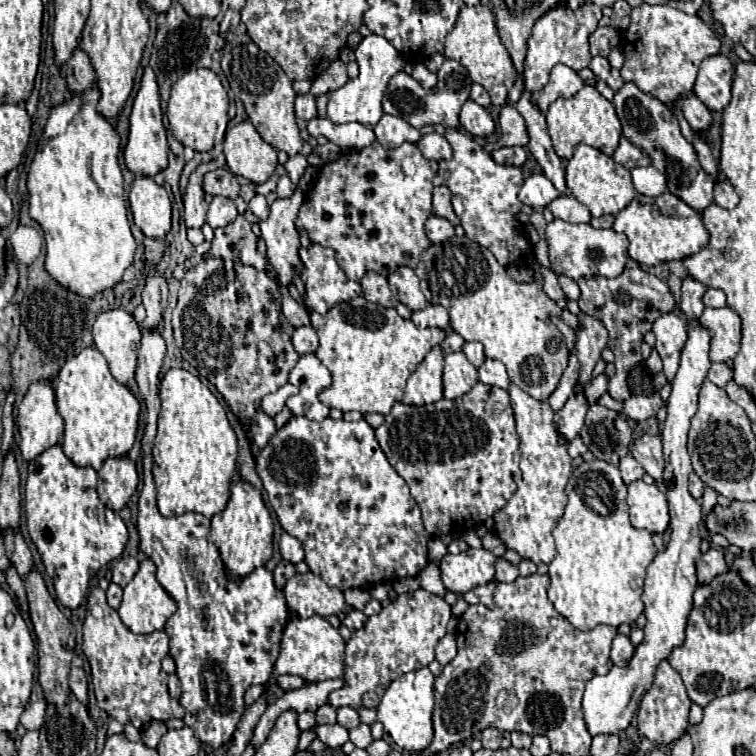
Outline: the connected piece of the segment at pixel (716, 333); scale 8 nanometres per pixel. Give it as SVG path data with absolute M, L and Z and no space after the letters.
M724 306L724 308L706 308L698 318L700 326L712 332L710 342L710 360L712 362L728 362L740 350L740 316Z

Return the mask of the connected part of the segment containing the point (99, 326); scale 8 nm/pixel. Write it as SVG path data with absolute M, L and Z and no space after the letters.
M122 308L102 312L92 328L94 346L106 358L112 376L120 384L128 384L134 380L138 344L142 338L140 326Z

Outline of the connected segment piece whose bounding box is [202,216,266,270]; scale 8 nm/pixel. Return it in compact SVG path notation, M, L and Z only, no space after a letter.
M238 216L224 228L216 228L212 246L202 258L222 258L254 266L256 270L266 270L264 240L252 232L250 222L244 220L244 216Z

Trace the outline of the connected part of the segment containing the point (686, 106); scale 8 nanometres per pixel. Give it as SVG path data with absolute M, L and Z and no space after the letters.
M690 92L688 96L678 98L678 106L684 112L684 116L686 116L686 120L688 120L688 124L692 128L696 128L696 130L708 130L712 126L712 114L710 114L710 110L702 104L702 100L694 92Z

